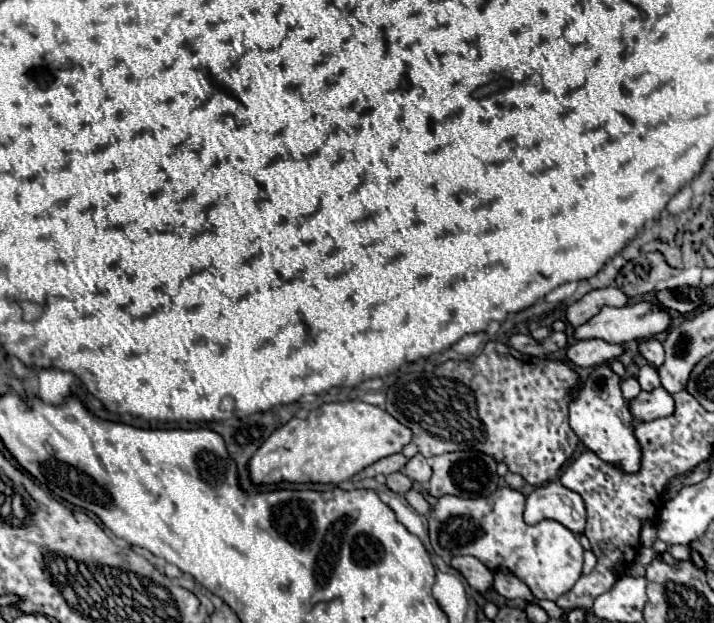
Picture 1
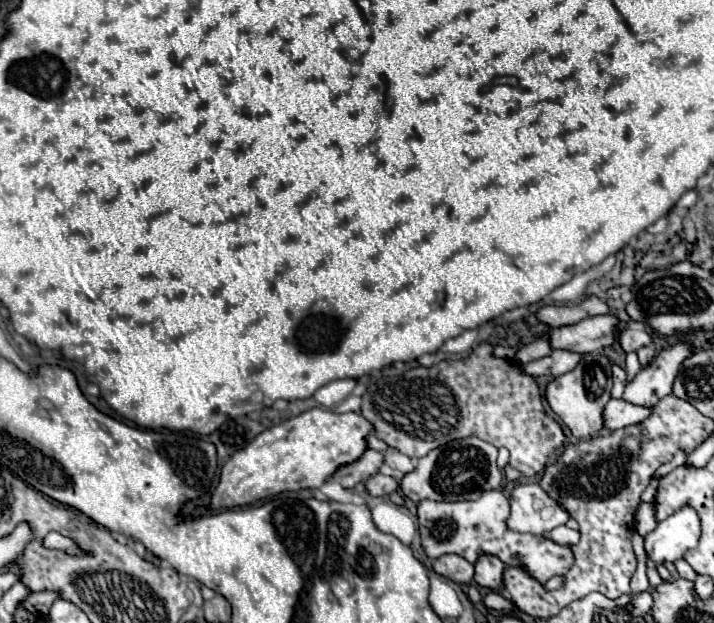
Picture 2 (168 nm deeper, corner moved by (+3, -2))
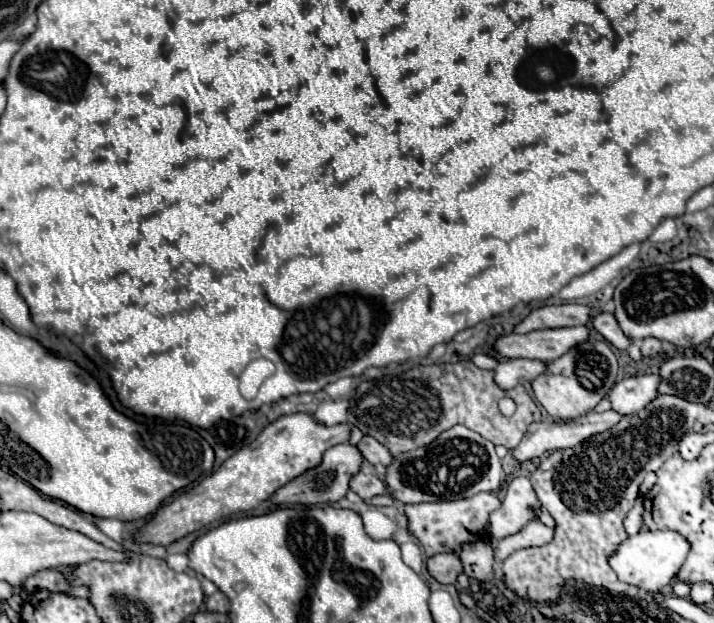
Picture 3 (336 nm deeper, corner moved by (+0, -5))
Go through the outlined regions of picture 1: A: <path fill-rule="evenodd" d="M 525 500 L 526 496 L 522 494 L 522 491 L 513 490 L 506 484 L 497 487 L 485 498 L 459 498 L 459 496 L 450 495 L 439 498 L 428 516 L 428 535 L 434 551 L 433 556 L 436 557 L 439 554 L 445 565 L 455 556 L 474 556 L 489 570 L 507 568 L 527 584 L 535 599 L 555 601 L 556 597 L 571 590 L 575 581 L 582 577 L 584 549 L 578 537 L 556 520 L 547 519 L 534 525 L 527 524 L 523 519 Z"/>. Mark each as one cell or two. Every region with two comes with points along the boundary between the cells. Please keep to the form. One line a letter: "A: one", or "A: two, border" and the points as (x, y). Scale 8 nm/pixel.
A: one

